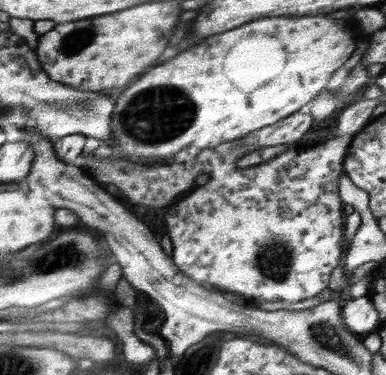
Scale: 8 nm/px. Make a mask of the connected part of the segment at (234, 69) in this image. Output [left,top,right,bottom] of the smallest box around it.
[111,17,358,159]

